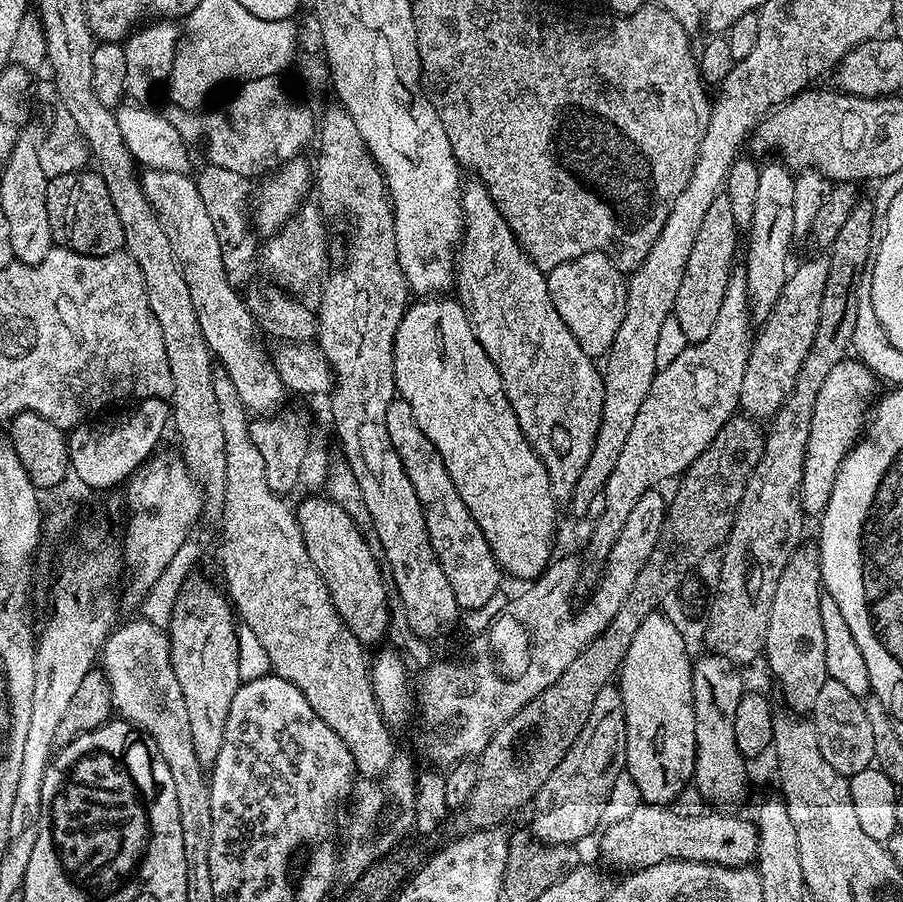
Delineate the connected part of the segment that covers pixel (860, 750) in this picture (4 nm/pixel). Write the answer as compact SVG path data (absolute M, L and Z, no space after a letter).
M828 680L822 690L818 690L818 698L810 713L810 722L818 734L818 750L822 750L822 758L834 766L840 776L850 778L862 770L873 767L874 734L870 730L870 718L866 718L864 701L859 696L850 694L842 682Z

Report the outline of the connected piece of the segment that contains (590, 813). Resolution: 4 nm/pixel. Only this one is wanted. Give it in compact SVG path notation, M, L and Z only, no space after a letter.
M610 683L598 693L598 699L594 701L594 707L590 709L590 718L586 718L586 726L582 726L582 734L566 750L566 758L554 766L550 778L542 782L542 786L536 791L536 795L530 801L532 808L532 825L530 831L536 839L543 844L574 844L579 845L600 824L604 816L604 803L616 784L616 779L625 775L628 767L626 758L626 706L623 702L623 694L615 683Z

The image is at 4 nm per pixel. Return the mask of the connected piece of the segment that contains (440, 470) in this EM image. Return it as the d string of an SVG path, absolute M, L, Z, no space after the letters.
M397 398L390 402L390 410L386 410L386 430L390 430L390 442L398 458L402 458L402 466L410 482L414 482L434 554L438 554L438 562L442 562L446 578L450 578L450 590L454 590L458 606L461 610L486 606L486 602L501 591L502 569L482 530L478 530L478 522L474 522L470 510L466 510L466 502L462 502L442 462L442 454L438 454L434 442L422 434L422 426L418 426L418 421L414 419L414 410L410 410L404 400Z

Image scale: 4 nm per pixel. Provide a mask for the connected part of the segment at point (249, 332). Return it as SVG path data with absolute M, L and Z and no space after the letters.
M149 168L140 176L140 185L142 194L146 194L162 222L162 230L166 230L166 238L170 238L178 266L182 266L182 278L186 278L190 299L194 301L194 314L198 314L198 326L202 326L208 349L228 372L238 390L238 398L242 398L249 413L275 413L286 397L284 383L272 365L269 349L264 349L263 342L256 340L256 322L244 304L243 295L227 280L217 231L198 194L195 179L188 172Z

